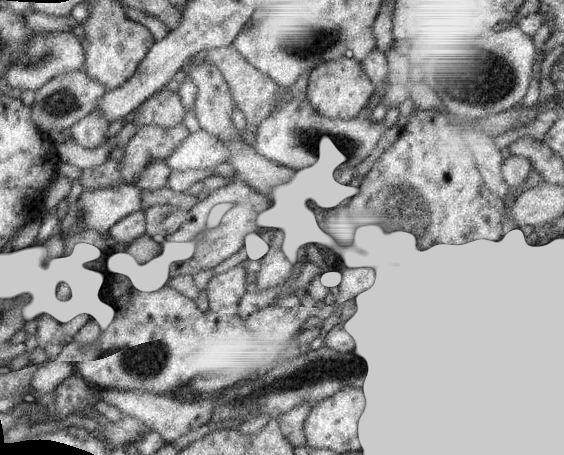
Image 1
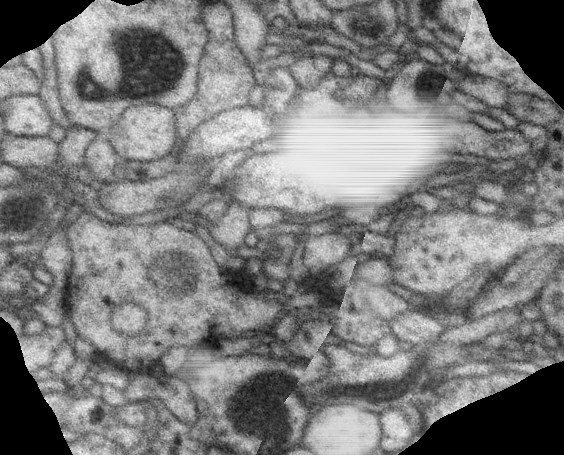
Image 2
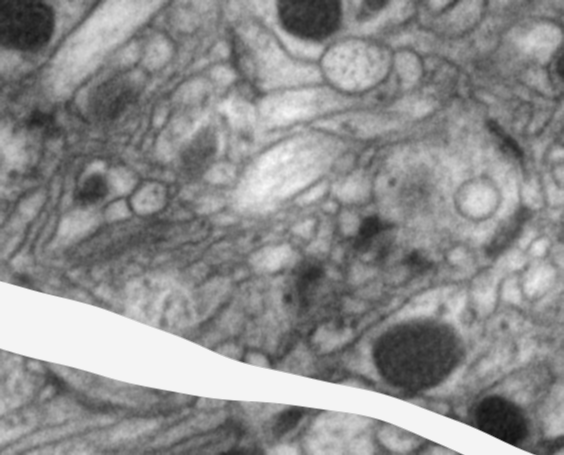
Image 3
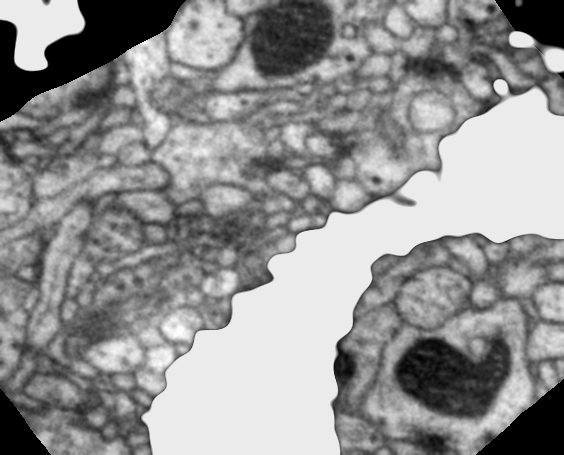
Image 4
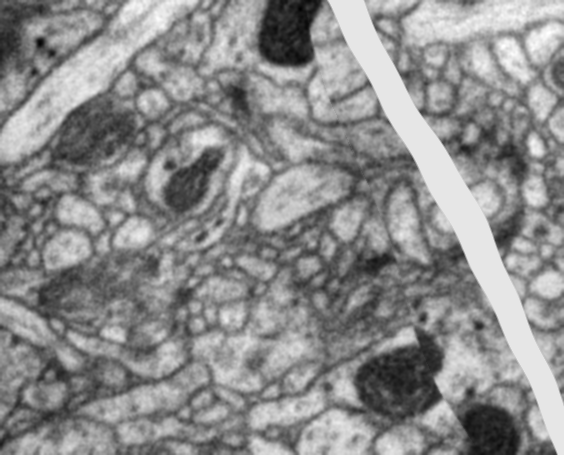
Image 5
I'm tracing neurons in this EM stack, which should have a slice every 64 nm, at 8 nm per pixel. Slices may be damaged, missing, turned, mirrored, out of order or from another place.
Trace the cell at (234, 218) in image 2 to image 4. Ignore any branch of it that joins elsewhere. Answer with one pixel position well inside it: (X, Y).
(350, 196)

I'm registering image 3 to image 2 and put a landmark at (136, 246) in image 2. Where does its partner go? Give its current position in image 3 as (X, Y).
(430, 148)

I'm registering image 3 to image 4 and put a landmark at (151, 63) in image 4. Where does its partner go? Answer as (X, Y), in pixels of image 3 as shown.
(287, 450)

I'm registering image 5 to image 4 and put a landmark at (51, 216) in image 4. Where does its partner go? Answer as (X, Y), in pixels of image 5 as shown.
(105, 403)

